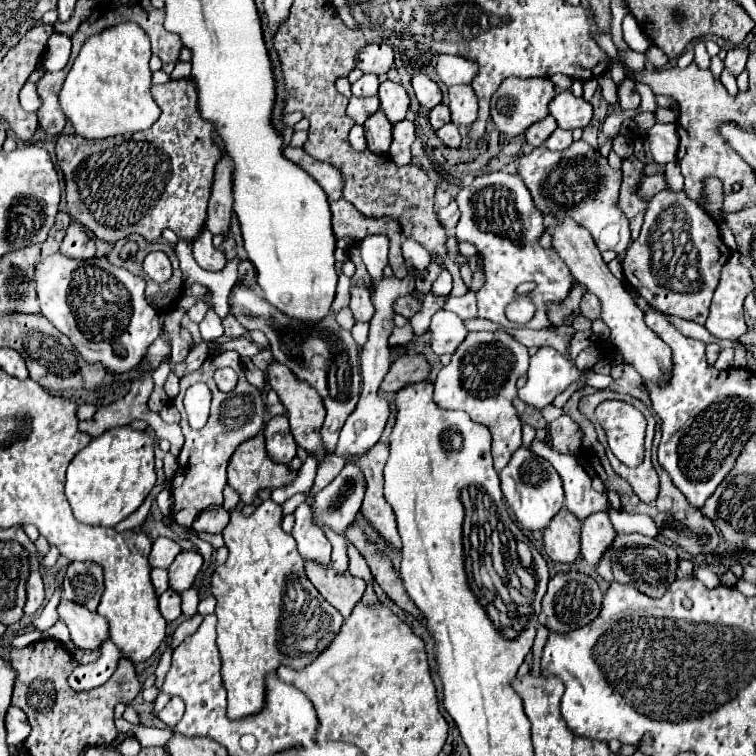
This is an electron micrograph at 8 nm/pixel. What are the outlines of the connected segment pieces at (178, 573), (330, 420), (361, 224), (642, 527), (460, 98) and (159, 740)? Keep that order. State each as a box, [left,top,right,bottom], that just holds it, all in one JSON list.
[[168,550,204,592],[228,282,362,494],[330,198,408,279],[608,510,658,538],[448,86,478,128],[136,726,172,746]]

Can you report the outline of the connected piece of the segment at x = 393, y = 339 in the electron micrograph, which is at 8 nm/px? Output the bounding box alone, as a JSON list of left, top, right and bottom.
[388,324,412,346]

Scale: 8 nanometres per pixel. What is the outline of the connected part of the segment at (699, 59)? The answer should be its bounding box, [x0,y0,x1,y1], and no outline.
[694,42,710,68]

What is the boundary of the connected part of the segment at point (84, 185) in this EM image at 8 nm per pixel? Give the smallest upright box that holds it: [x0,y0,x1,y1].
[56,80,224,244]

